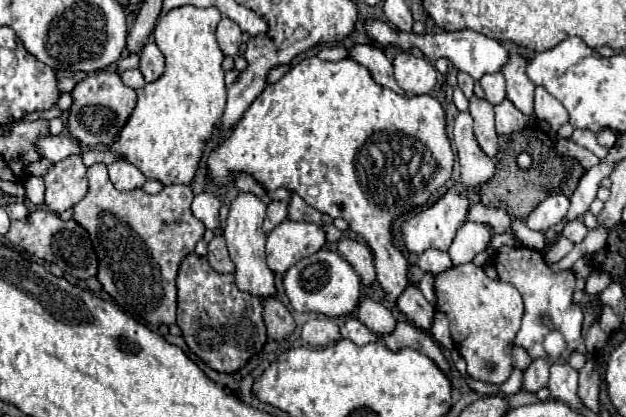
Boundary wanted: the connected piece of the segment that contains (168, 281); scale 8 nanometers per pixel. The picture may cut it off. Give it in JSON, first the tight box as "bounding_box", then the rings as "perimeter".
{"bounding_box":[73,164,205,326],"perimeter":[[[93,164],[87,170],[89,192],[87,196],[73,208],[73,218],[79,222],[91,236],[97,258],[99,258],[99,282],[103,290],[117,302],[117,306],[133,318],[141,318],[151,326],[173,324],[175,308],[177,308],[177,288],[175,278],[181,260],[195,250],[195,244],[203,238],[205,226],[191,214],[193,192],[185,184],[165,186],[159,194],[147,194],[143,190],[119,192],[111,184],[107,176],[105,164]]]}

